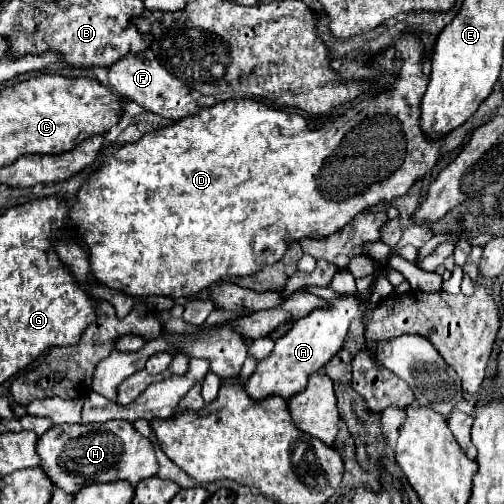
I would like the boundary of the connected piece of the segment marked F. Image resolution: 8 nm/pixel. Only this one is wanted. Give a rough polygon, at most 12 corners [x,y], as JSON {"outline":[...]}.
{"outline":[[151,50],[109,66],[109,88],[169,120],[199,112]]}

